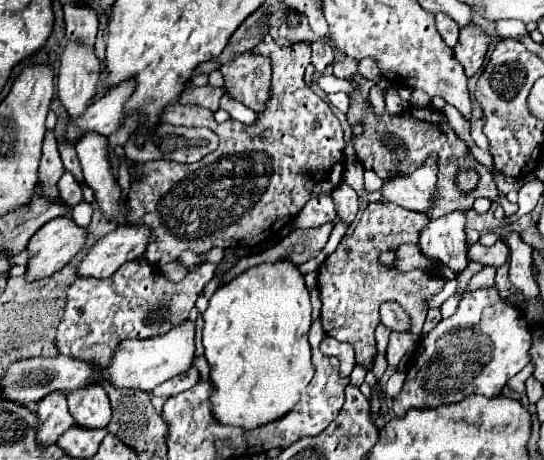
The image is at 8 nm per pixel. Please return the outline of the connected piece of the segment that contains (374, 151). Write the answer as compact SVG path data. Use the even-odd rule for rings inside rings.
M340 57L338 63L334 65L334 75L342 77L342 79L348 79L348 81L356 81L360 85L360 91L352 95L352 107L348 111L348 121L350 121L350 125L356 123L356 121L360 121L364 125L364 135L354 141L356 153L358 153L360 161L364 161L368 155L374 155L374 171L380 177L388 177L390 173L404 173L404 167L418 167L432 153L436 153L440 185L438 185L438 193L434 197L434 203L432 203L432 209L430 209L428 217L436 219L436 217L442 217L442 215L450 213L452 209L472 209L472 203L474 203L476 197L488 197L492 201L498 199L494 177L490 175L490 171L484 165L480 165L470 155L466 143L456 137L456 133L448 127L446 119L444 117L434 117L434 115L442 115L440 111L434 111L430 107L424 107L424 109L410 107L410 109L406 109L404 113L398 113L398 115L366 113L366 105L368 105L366 93L368 93L370 87L368 87L368 79L358 75L356 61L350 59L350 57ZM466 169L474 169L478 173L478 185L476 185L474 191L462 193L460 189L456 189L456 175L460 171L466 171Z

